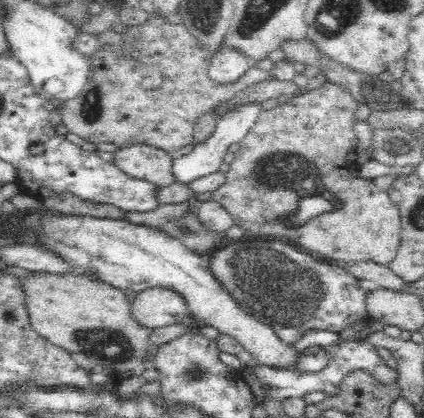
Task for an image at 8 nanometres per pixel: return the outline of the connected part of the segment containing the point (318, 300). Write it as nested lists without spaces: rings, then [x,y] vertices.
[[[276,240],[224,243],[210,256],[208,265],[222,290],[242,304],[254,318],[272,329],[274,335],[286,345],[295,344],[308,331],[330,330],[338,333],[352,323],[370,320],[365,304],[366,290],[355,287],[354,277],[344,267],[326,259],[312,258],[291,243]]]

